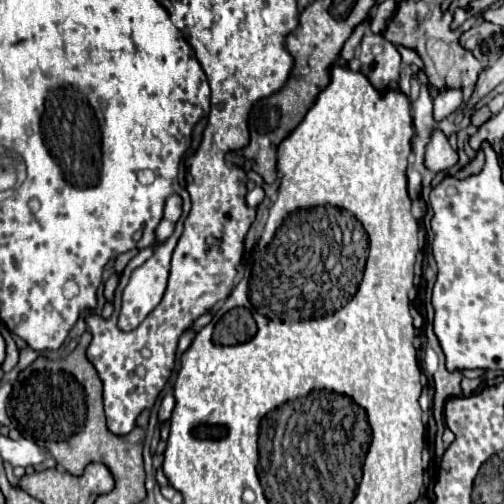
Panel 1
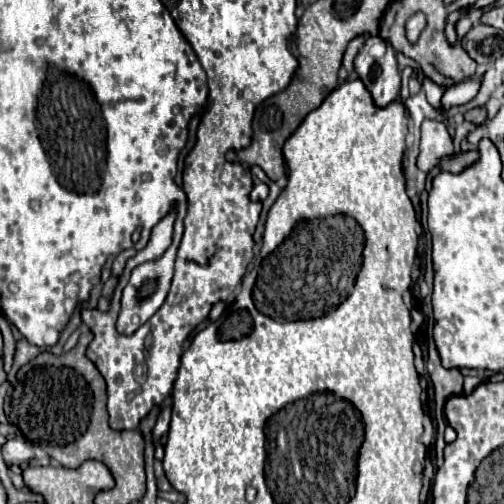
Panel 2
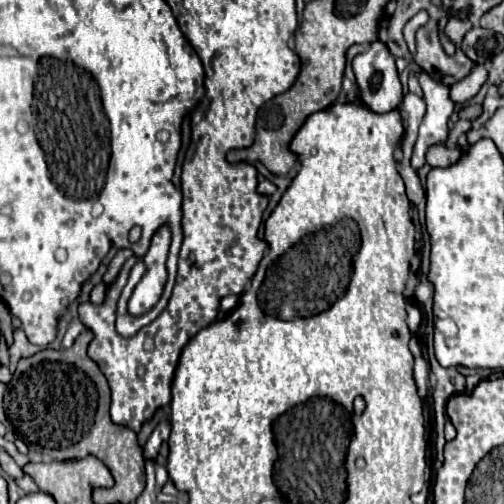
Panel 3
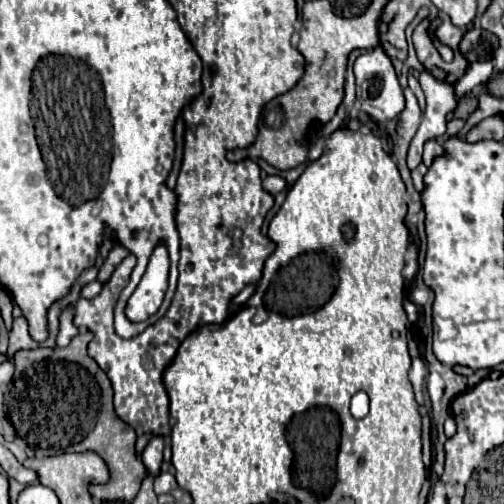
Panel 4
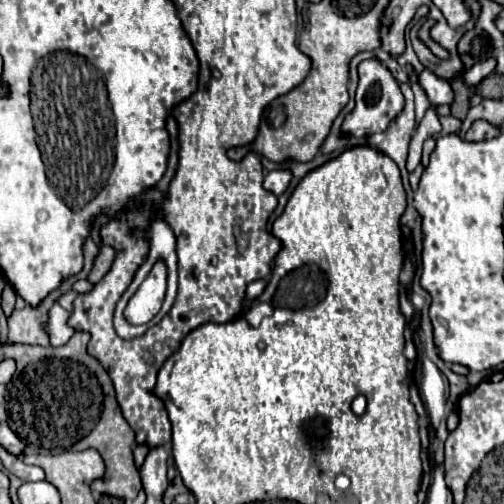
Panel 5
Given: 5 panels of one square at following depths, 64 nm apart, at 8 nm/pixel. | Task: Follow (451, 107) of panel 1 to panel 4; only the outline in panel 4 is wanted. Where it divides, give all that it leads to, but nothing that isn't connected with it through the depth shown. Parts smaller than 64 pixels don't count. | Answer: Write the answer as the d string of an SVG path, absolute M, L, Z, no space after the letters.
M492 62L470 64L466 74L454 86L456 88L456 96L464 96L464 94L472 92L472 88L486 84L490 80L490 76L492 76Z

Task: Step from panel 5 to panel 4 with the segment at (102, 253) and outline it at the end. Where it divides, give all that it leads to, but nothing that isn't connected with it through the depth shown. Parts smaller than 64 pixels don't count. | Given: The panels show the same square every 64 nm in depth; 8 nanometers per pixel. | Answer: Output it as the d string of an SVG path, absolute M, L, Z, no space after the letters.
M114 246L114 248L108 252L108 256L106 256L106 260L104 260L104 264L102 264L100 272L98 272L98 282L104 284L104 282L112 276L116 264L120 264L120 260L126 258L128 254L130 254L130 252L128 252L124 246Z

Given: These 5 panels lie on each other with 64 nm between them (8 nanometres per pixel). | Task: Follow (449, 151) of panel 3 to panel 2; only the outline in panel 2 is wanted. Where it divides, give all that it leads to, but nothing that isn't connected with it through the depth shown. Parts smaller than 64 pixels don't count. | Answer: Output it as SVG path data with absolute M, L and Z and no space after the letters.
M472 150L472 152L456 152L456 154L446 156L446 158L442 160L442 170L458 172L458 170L462 170L464 166L472 164L476 158L478 158L478 152L476 152L476 150Z

